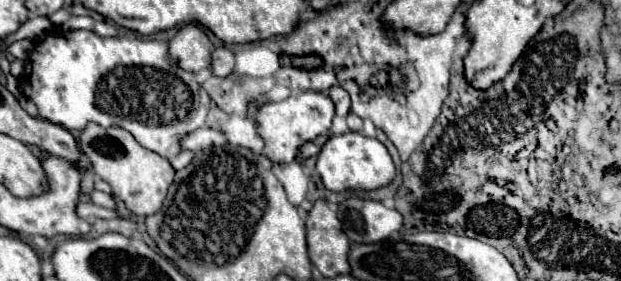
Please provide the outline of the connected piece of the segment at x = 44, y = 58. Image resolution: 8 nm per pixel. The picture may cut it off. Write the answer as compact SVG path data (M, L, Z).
M69 30L69 32L63 32L63 34L47 34L43 40L35 42L35 46L29 52L29 58L25 62L25 72L19 78L19 88L29 100L33 100L37 104L39 116L53 122L53 124L59 124L59 126L63 126L71 132L81 132L89 122L97 122L103 128L109 128L109 126L117 124L117 126L129 130L141 146L145 146L145 148L149 148L149 150L153 150L153 152L157 152L165 158L171 158L181 150L181 146L179 146L181 136L205 126L205 118L207 118L207 112L209 112L209 102L211 102L209 94L199 84L195 84L193 78L195 78L195 74L187 74L179 66L175 66L175 62L169 56L167 42L163 42L163 40L139 40L139 38L127 38L127 36L103 38L103 36L97 36L95 32L89 32L89 30Z

